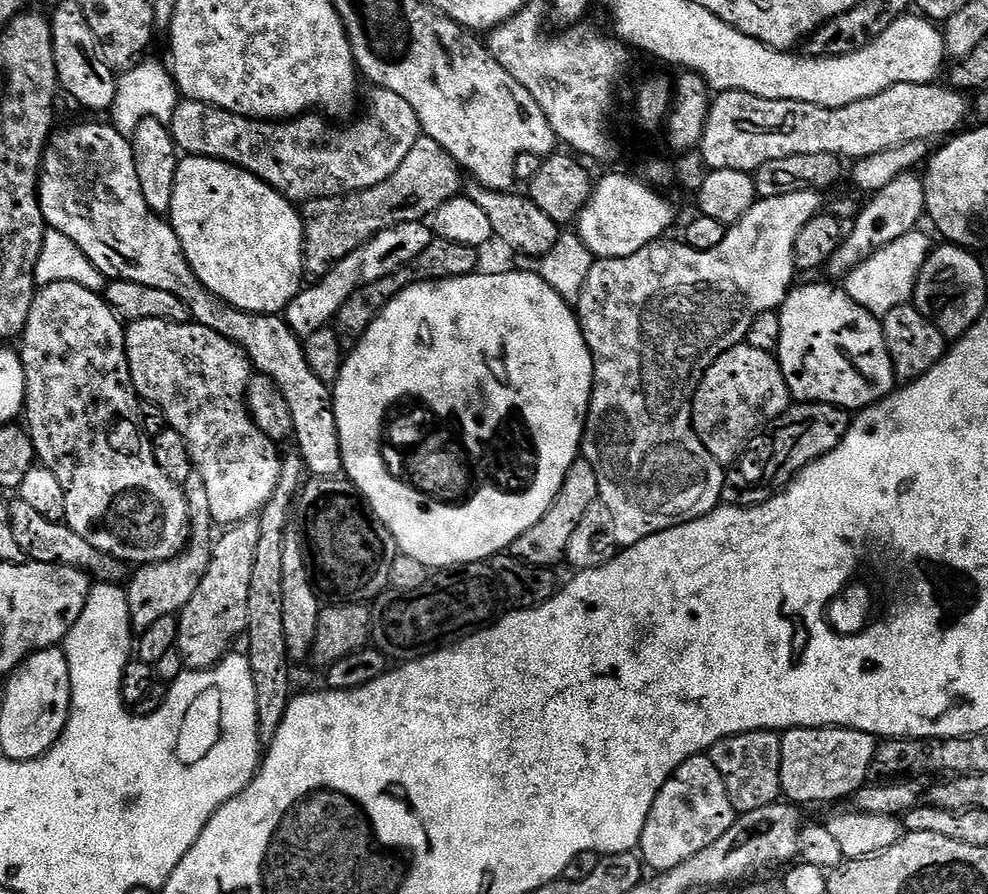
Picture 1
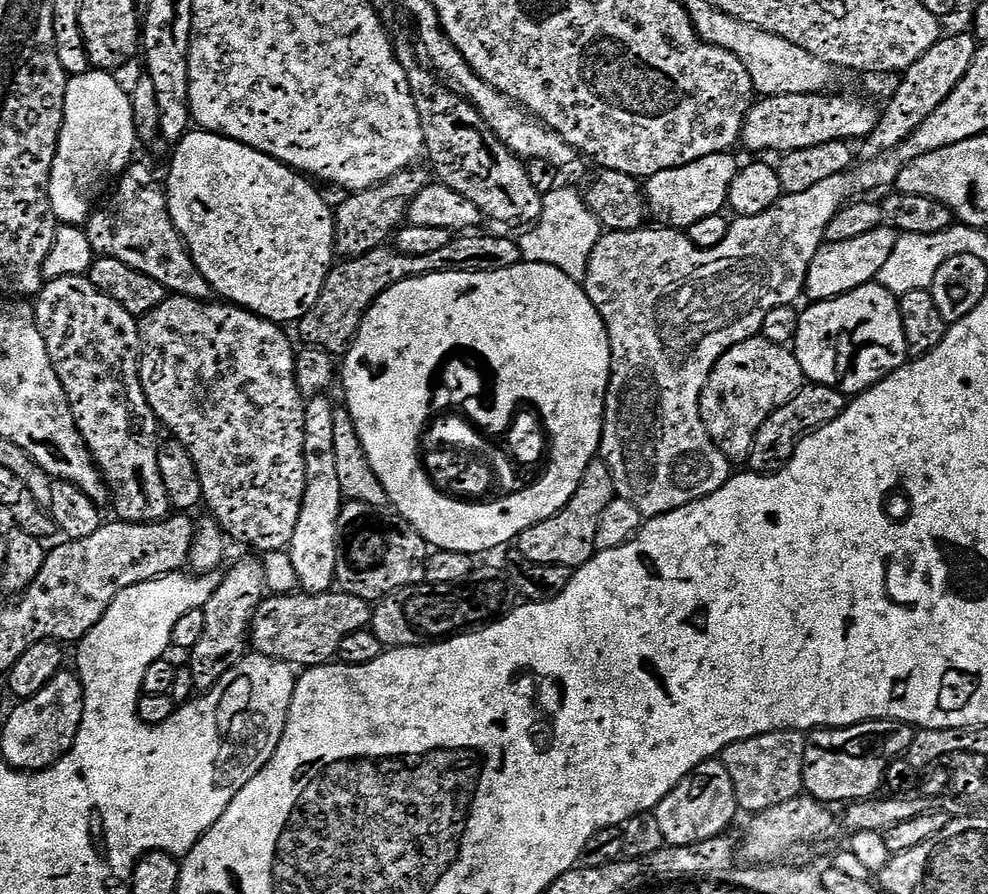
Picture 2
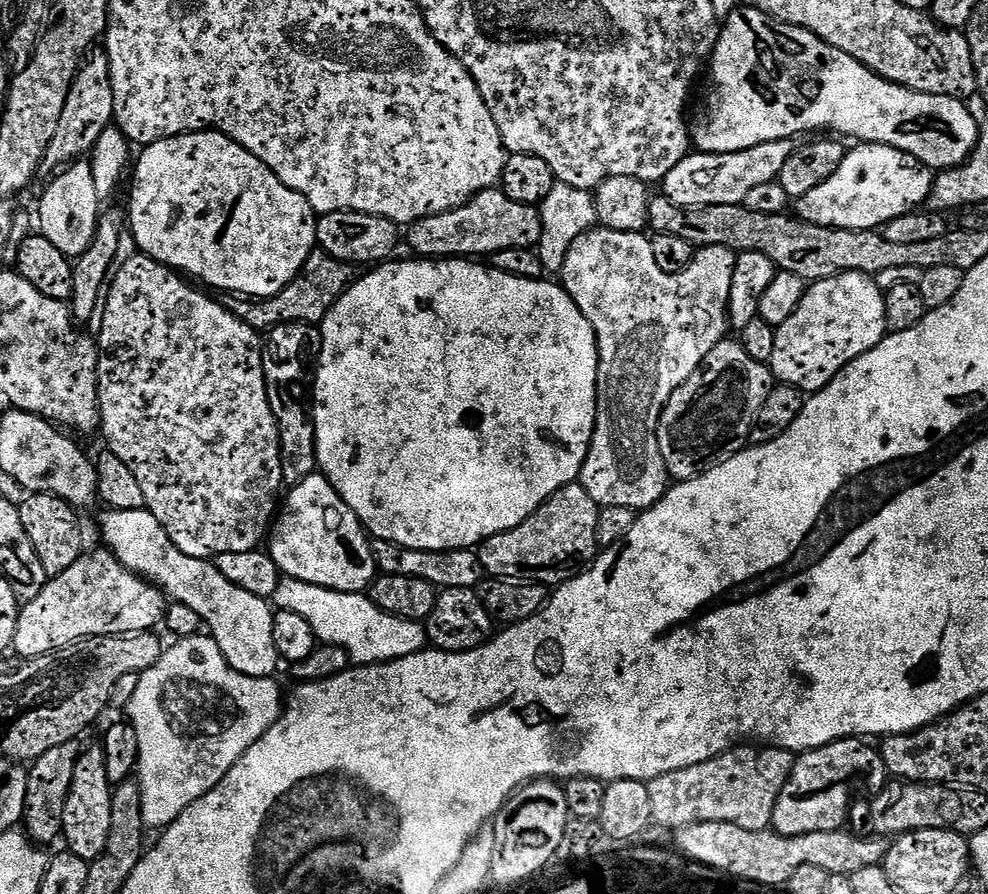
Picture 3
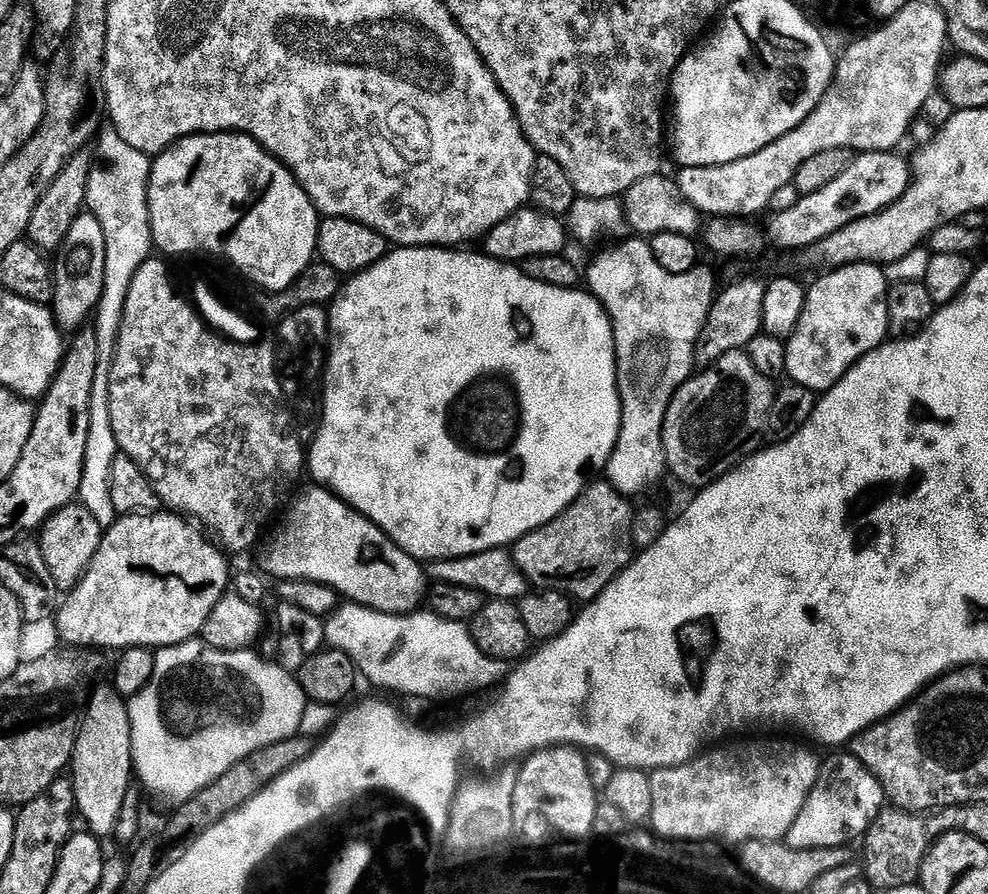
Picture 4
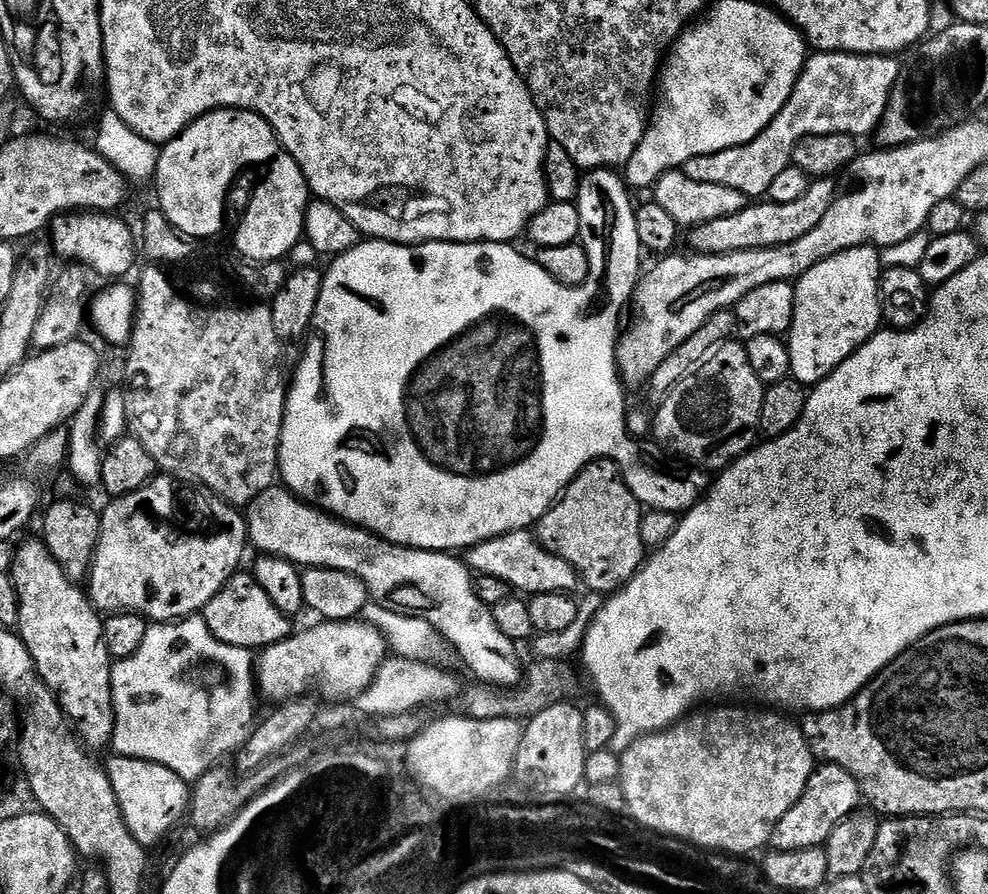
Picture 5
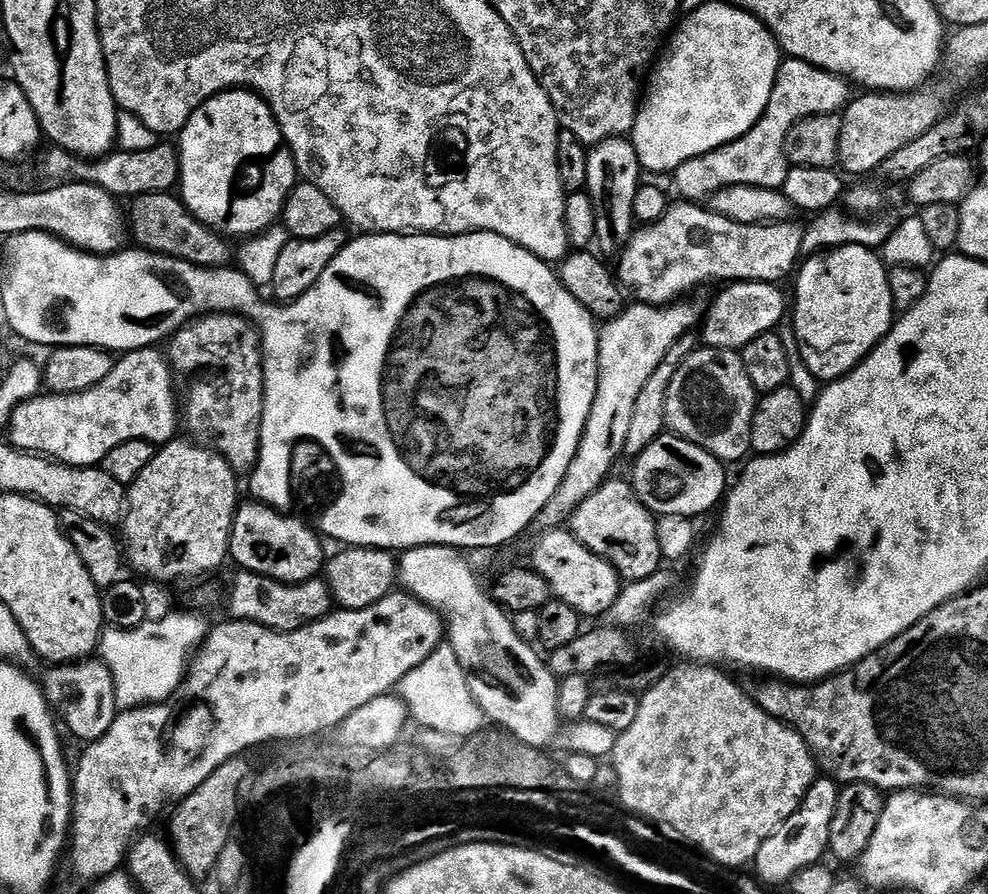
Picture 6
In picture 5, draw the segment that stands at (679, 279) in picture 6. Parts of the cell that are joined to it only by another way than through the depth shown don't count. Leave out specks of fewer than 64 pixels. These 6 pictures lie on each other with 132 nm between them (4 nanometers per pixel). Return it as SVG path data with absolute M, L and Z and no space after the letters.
M814 194L789 204L756 202L733 217L718 218L717 221L693 227L687 233L692 243L691 251L703 255L722 255L727 252L752 252L755 248L780 248L802 238L802 234L810 234L810 230L814 230L814 226L818 226L824 217L825 207L826 200Z

